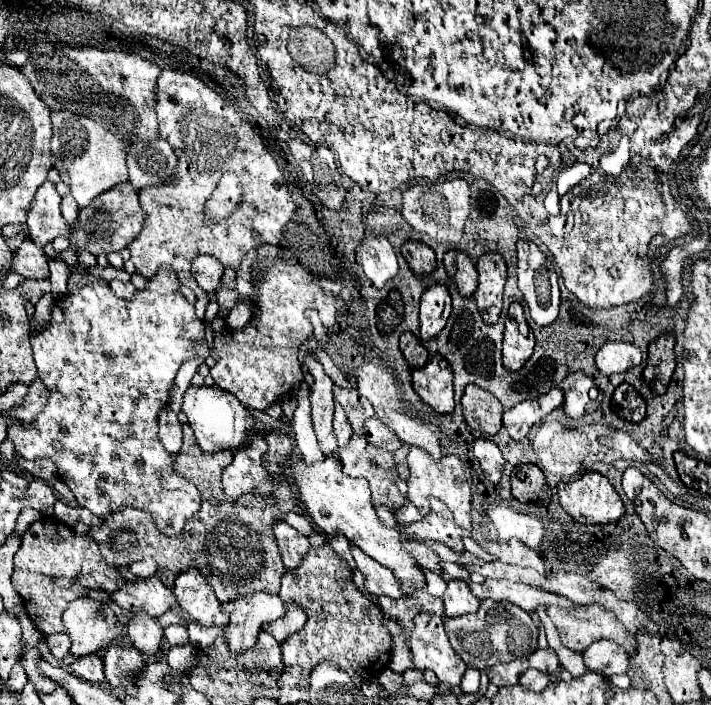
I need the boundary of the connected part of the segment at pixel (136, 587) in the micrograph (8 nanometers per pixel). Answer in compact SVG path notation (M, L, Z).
M158 576L148 578L136 578L126 582L122 588L112 592L112 600L130 612L136 612L138 608L144 608L150 616L160 616L166 610L176 608L176 598L170 588L166 588Z

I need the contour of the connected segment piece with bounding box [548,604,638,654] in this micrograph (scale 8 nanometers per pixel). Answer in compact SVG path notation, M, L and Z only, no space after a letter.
M584 604L584 606L576 606L576 608L558 608L558 606L552 606L548 610L548 616L552 618L554 626L558 628L560 632L560 640L562 640L562 646L574 650L574 652L584 652L592 642L596 640L602 640L602 638L608 638L608 640L614 640L616 644L624 646L626 652L634 654L634 648L638 648L638 644L634 644L634 636L630 636L622 622L616 620L614 612L608 612L606 608L602 608L600 604Z

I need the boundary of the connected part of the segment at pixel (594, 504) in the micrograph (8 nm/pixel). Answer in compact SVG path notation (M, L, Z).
M586 472L578 480L560 482L556 488L562 508L580 524L606 524L624 514L614 486L598 472Z

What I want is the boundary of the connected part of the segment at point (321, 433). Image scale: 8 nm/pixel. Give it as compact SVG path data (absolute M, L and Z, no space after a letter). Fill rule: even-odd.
M306 358L306 366L310 374L314 376L314 386L310 390L310 402L312 402L312 424L314 432L318 436L320 450L330 456L338 452L338 442L332 428L332 414L334 414L334 398L332 398L332 386L334 382L326 376L322 364L314 358Z

